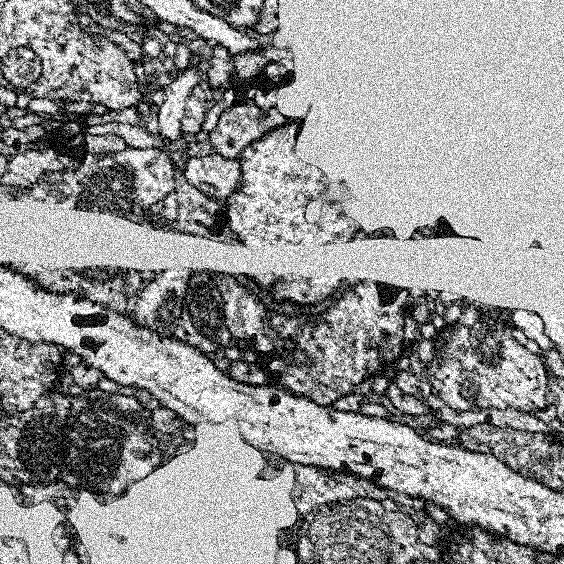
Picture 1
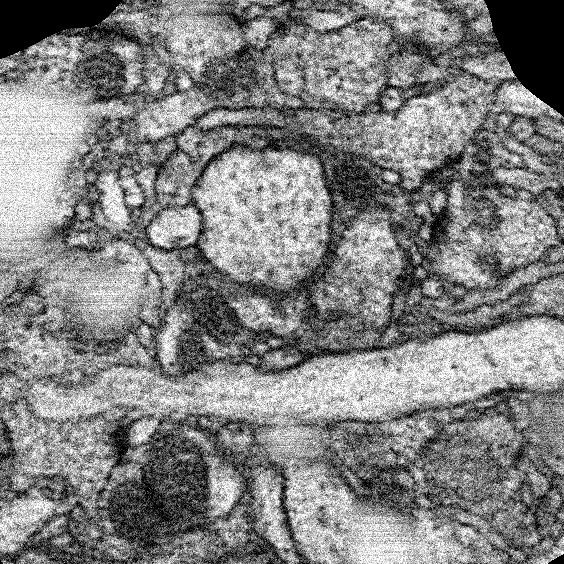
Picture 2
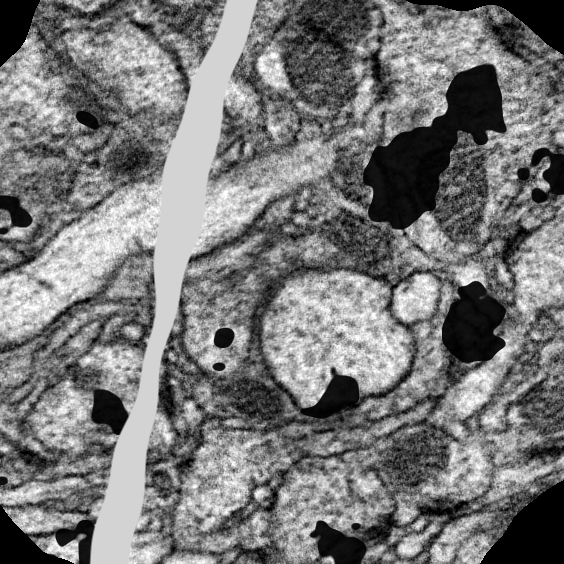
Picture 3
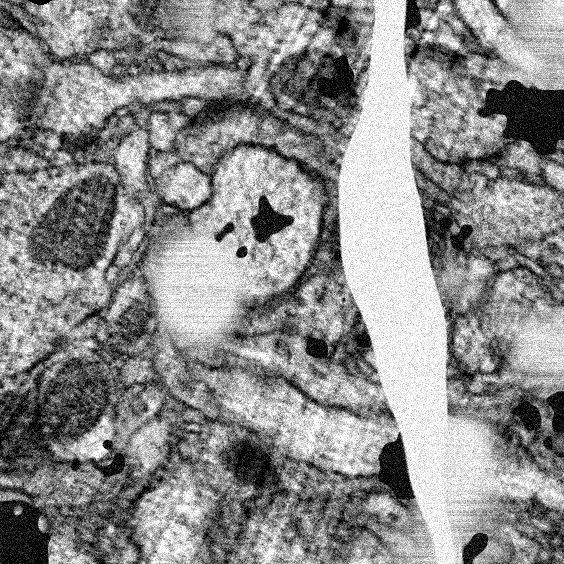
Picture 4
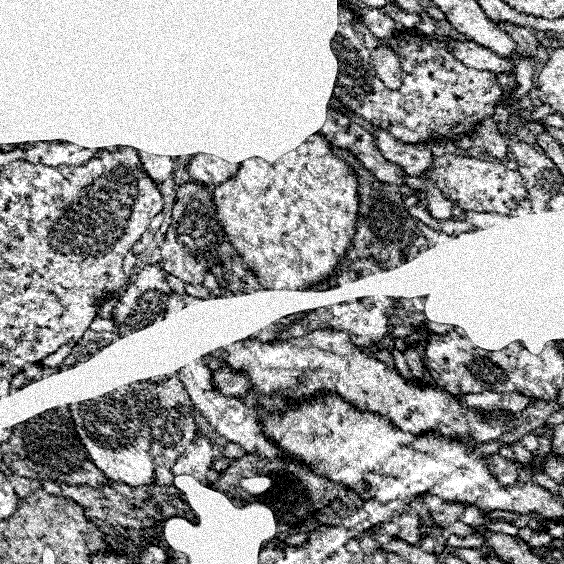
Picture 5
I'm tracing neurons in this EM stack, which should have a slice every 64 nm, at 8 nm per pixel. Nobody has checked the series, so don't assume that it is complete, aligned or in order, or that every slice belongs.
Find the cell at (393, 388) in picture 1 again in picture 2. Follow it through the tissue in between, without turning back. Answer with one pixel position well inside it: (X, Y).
(465, 303)

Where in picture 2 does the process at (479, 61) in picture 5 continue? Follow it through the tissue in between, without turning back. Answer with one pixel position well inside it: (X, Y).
(326, 22)

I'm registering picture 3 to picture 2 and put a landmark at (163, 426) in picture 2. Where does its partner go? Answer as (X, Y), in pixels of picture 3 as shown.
(348, 106)

